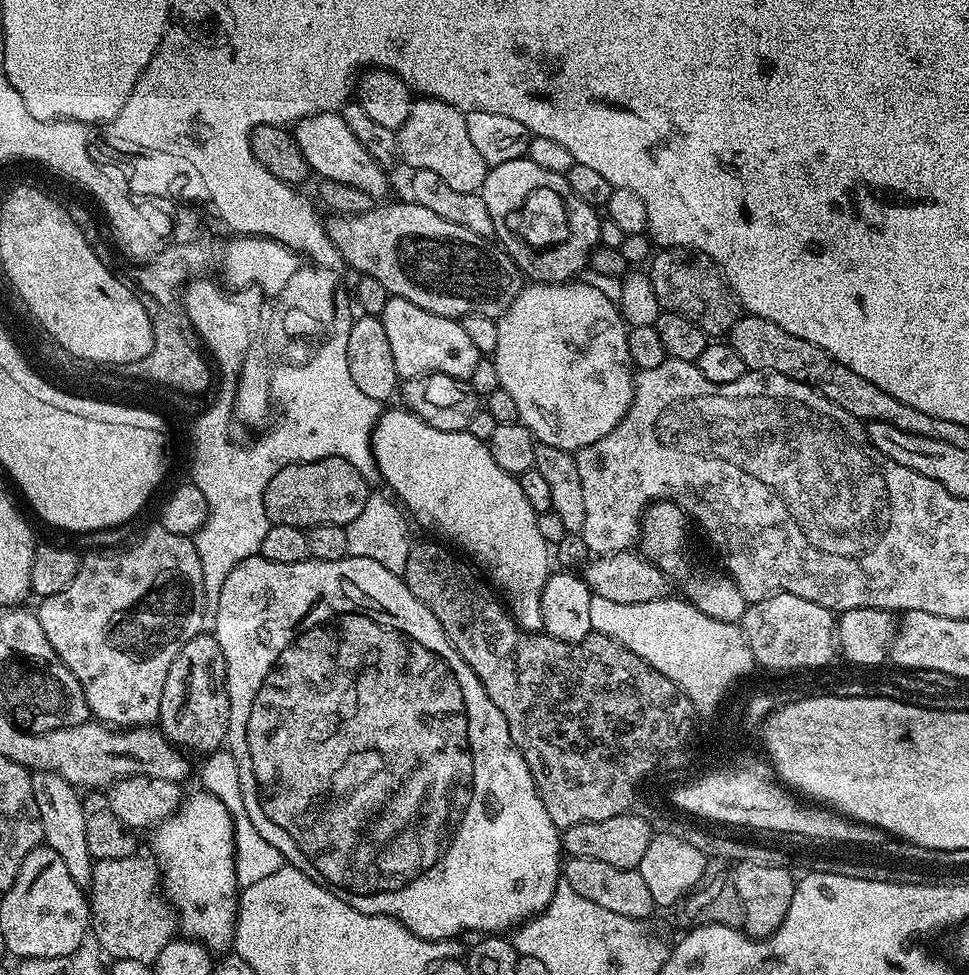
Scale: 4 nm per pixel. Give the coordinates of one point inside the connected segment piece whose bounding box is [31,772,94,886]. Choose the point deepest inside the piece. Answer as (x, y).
(60, 804)

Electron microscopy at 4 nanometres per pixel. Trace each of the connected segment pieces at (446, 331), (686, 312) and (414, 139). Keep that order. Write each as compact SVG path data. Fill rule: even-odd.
M397 296L388 297L386 310L382 310L379 318L382 326L386 326L386 338L390 341L390 354L394 354L397 377L445 372L455 380L471 381L474 366L478 366L482 355L470 342L459 319L430 314L430 310L422 310L422 306L414 306L414 302L406 302L406 298Z
M660 248L657 253L652 260L652 280L650 276L650 292L656 295L655 303L663 311L690 318L709 337L720 338L731 332L738 319L738 301L711 258L694 248Z
M416 98L412 101L410 118L395 129L396 150L401 161L405 160L412 170L431 170L442 182L454 190L479 193L486 182L489 164L478 154L470 134L466 131L466 115L460 109L441 100Z

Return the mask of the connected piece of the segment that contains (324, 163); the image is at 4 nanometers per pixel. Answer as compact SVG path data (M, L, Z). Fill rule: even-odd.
M339 111L323 112L317 116L308 116L295 125L294 135L309 169L324 180L333 180L339 184L349 184L362 190L368 196L379 198L388 192L388 176L385 169L362 147L362 142L354 138L350 126L346 126Z

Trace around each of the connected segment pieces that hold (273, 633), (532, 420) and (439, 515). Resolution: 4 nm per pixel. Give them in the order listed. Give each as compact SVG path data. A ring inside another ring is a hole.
M257 554L238 562L226 574L222 594L218 594L214 635L226 662L230 702L226 748L237 763L245 814L258 834L280 851L291 867L302 870L302 874L354 906L354 910L394 918L406 930L427 940L452 940L463 932L504 934L547 906L562 880L560 832L550 822L546 806L542 806L526 758L522 758L514 738L510 738L502 710L490 702L490 694L486 694L474 670L454 650L438 618L414 598L403 575L391 573L382 562L371 558L346 555L334 562L309 558L287 564L270 562Z
M569 282L566 284L529 283L527 286L521 287L512 305L499 316L497 330L498 342L494 359L498 370L498 378L500 379L500 387L506 390L506 394L510 394L510 398L514 398L514 406L518 406L520 423L532 431L532 435L536 437L539 443L546 446L558 446L558 450L566 450L575 454L581 448L598 442L598 438L604 438L606 434L610 434L610 430L614 430L614 426L618 426L618 422L622 422L622 418L632 401L632 386L634 383L634 365L630 358L630 346L628 345L629 325L624 323L624 317L620 315L618 304L606 298L601 290L596 290L594 286L585 282Z
M397 406L389 412L388 409L381 411L380 420L372 432L372 453L380 480L392 487L391 495L403 505L407 515L422 527L433 528L441 536L437 536L441 541L457 544L452 546L478 566L483 579L502 597L519 628L526 632L541 631L544 626L541 594L550 575L550 544L544 541L544 532L536 521L539 520L538 514L530 502L526 502L519 479L494 462L487 443L474 438L466 430L434 430L434 426L422 422L422 418L407 408Z

